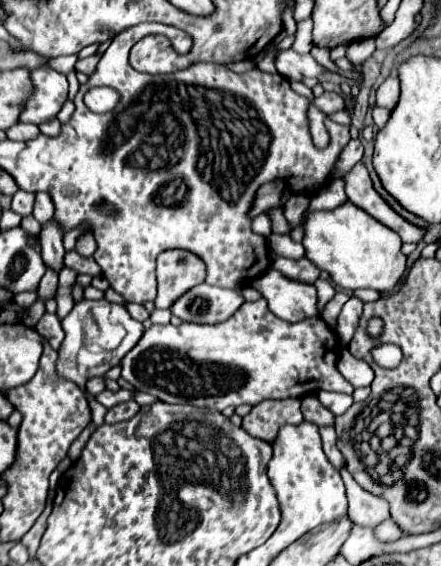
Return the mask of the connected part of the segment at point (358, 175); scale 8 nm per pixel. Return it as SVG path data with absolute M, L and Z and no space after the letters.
M359 162L345 178L347 182L345 190L347 190L347 198L357 204L359 208L363 208L367 214L371 214L373 218L377 218L381 224L389 226L393 232L397 232L401 236L403 242L419 242L423 238L423 230L405 222L399 214L395 214L389 204L373 190L371 178L367 168Z

